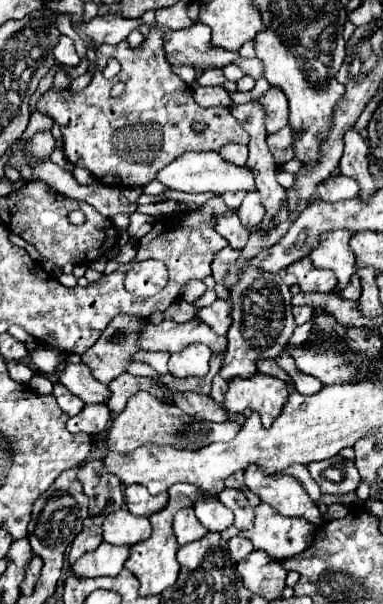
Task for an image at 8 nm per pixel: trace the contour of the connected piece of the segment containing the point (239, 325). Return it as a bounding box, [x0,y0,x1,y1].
[210,249,296,408]

